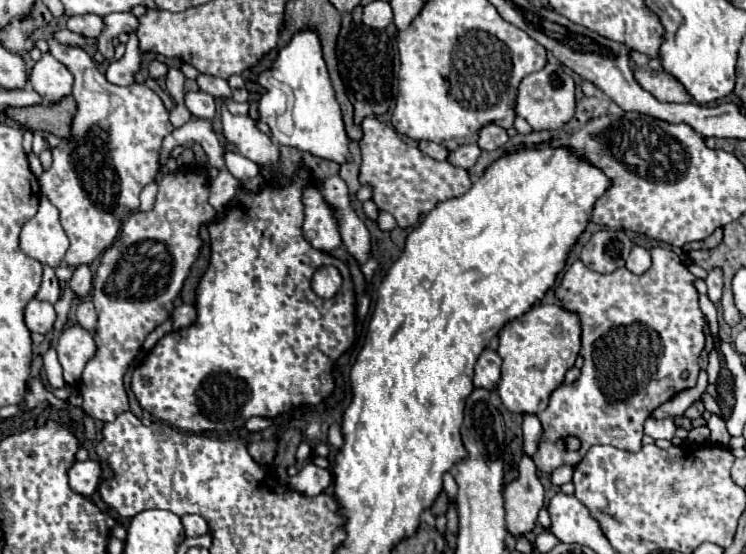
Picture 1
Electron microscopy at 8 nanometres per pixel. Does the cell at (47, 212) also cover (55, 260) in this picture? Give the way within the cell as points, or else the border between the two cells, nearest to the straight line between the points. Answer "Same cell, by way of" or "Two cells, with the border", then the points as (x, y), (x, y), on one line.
Same cell, by way of (46, 232)

